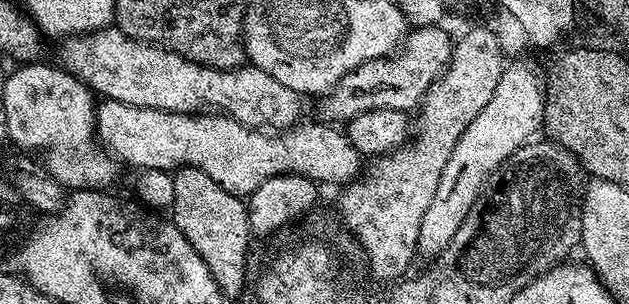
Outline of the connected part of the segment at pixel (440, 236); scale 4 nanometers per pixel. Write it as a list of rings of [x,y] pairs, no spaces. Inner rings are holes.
[[[529,59],[506,62],[490,101],[487,101],[479,116],[471,121],[471,125],[457,139],[441,170],[439,185],[420,221],[417,237],[420,252],[422,250],[428,257],[435,257],[450,243],[456,229],[463,223],[463,218],[470,212],[471,205],[486,186],[487,173],[494,174],[505,160],[510,159],[536,136],[533,134],[539,131],[545,118],[546,102],[543,75],[541,79],[536,65]]]

